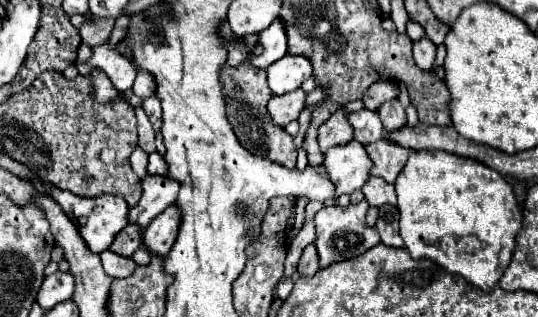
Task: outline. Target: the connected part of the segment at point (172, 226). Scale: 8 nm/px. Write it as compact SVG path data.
M176 205L164 209L146 229L144 229L144 245L148 251L166 257L176 241L180 229L180 209Z

